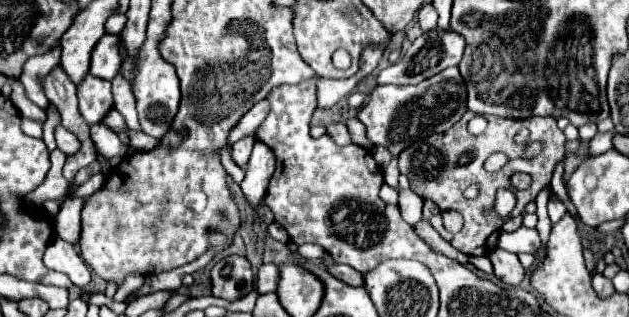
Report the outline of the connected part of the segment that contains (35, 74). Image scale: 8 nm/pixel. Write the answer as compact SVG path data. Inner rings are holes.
M57 43L57 47L49 49L47 53L31 57L25 63L23 73L19 77L27 99L31 99L31 101L39 99L39 107L47 107L47 103L49 103L49 99L41 87L41 79L45 79L45 75L49 75L49 71L53 71L53 67L59 65L59 55L61 55L61 45Z

